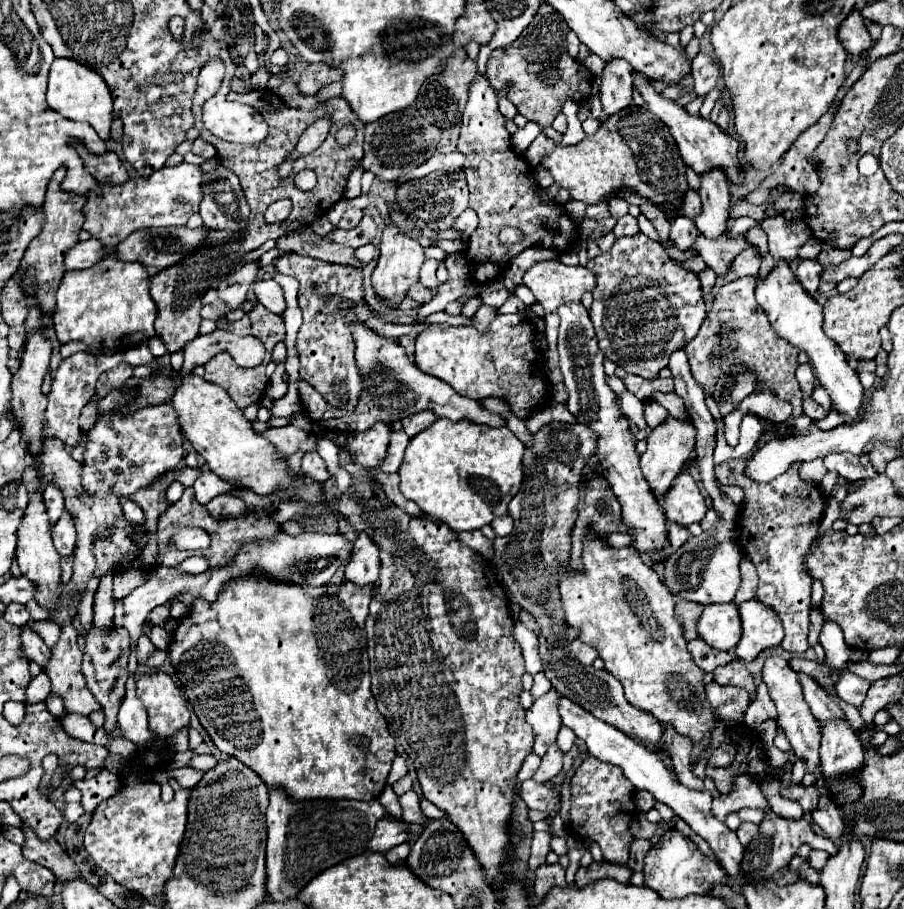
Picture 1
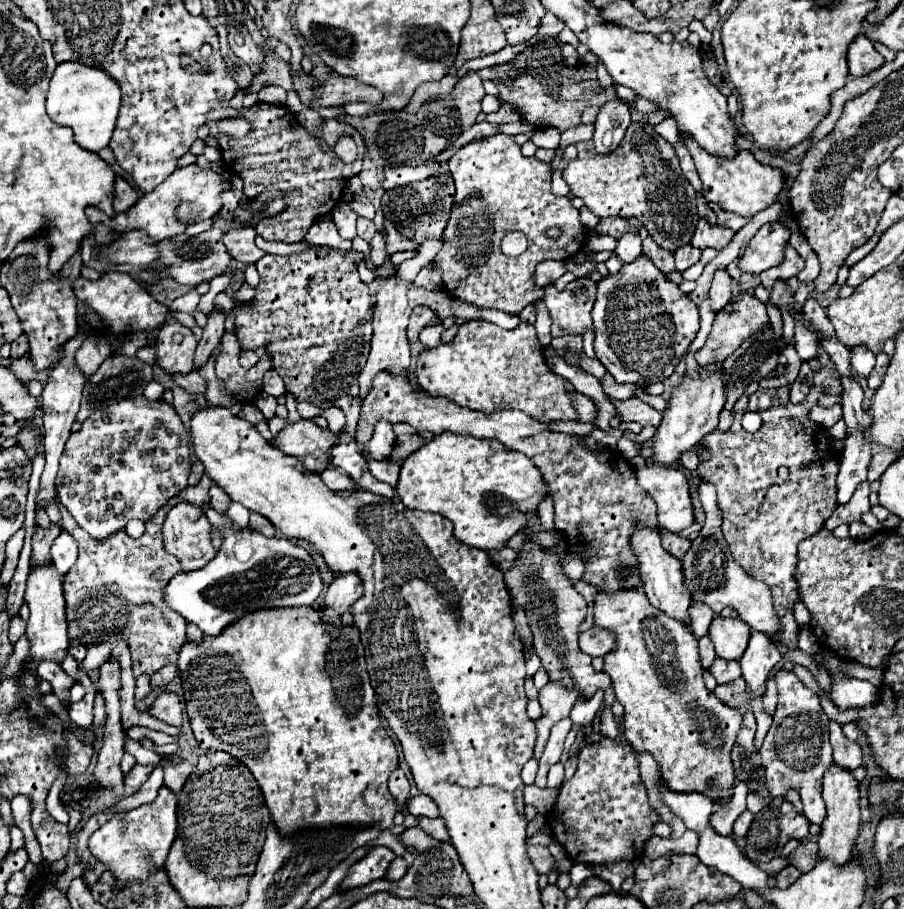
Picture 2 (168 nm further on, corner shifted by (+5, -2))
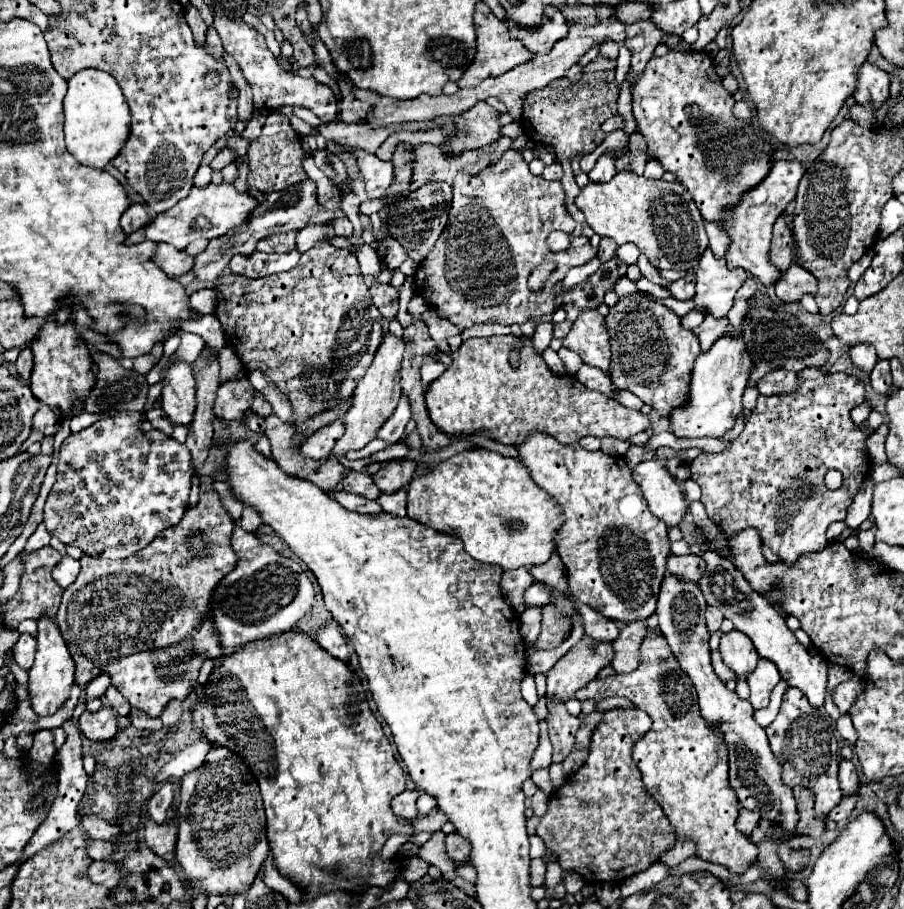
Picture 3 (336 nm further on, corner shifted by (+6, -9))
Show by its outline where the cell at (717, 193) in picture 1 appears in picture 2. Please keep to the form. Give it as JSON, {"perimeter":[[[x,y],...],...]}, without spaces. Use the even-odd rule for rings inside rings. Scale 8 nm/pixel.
{"perimeter":[[[700,217],[690,243],[694,247],[700,247],[700,249],[704,249],[704,247],[722,249],[722,247],[726,247],[730,243],[734,233],[736,231],[732,231],[730,227],[724,227],[724,225],[718,225],[718,223],[712,225],[706,217]]]}

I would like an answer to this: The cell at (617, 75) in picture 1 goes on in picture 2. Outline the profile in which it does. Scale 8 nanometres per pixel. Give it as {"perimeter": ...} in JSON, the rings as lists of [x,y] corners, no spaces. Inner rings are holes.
{"perimeter":[[[618,97],[612,101],[606,101],[596,117],[596,131],[592,139],[596,145],[596,153],[606,155],[614,151],[620,145],[628,125],[630,125],[628,103]]]}

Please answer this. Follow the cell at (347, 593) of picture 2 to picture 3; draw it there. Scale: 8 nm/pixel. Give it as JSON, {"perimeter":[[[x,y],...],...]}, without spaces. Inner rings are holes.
{"perimeter":[[[329,618],[325,622],[325,626],[319,630],[319,636],[317,636],[317,642],[321,648],[325,648],[333,658],[341,660],[341,662],[349,662],[351,658],[351,646],[349,642],[341,636],[341,630],[339,630],[339,624]]]}

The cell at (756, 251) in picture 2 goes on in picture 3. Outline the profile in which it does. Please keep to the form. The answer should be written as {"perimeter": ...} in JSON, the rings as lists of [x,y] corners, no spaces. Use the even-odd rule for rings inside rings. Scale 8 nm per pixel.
{"perimeter":[[[777,218],[775,226],[773,226],[773,242],[771,242],[771,262],[779,268],[779,270],[787,270],[793,262],[793,232],[791,226],[785,222],[785,218]]]}

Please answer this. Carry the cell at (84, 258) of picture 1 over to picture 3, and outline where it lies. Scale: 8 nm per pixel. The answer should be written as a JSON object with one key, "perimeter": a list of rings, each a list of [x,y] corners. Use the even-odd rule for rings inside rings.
{"perimeter":[[[159,244],[159,250],[157,250],[153,260],[171,278],[187,274],[193,268],[193,258],[187,252],[177,250],[175,246],[169,246],[169,244]]]}

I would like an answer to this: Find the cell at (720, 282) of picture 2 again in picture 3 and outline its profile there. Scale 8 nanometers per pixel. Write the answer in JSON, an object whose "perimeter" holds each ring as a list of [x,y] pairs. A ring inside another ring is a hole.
{"perimeter":[[[705,316],[703,324],[699,328],[695,328],[695,336],[701,342],[701,350],[709,350],[709,346],[713,346],[713,342],[717,338],[721,338],[727,332],[727,318],[715,320],[713,316]]]}

